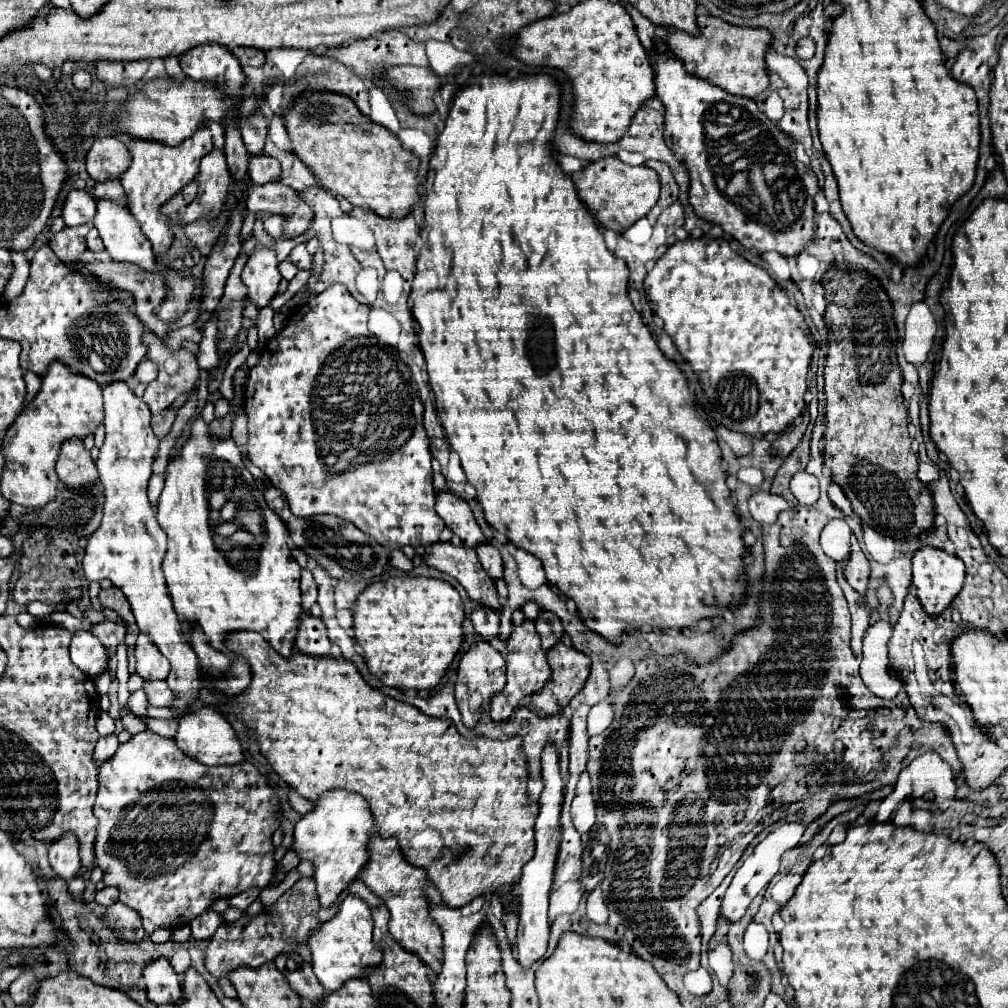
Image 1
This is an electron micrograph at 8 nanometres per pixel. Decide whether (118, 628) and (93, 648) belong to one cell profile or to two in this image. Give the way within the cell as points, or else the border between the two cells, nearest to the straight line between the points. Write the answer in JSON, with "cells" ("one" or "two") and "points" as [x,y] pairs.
{"cells":"two","points":[[90,631],[93,636],[101,640],[107,654],[111,657]]}

